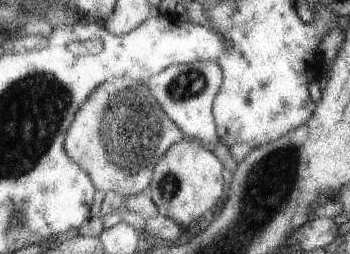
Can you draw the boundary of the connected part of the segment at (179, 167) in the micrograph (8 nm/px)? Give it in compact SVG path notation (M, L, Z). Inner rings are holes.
M189 138L172 144L156 162L151 182L145 190L153 199L159 215L168 216L188 228L217 202L221 202L227 193L223 184L223 161L204 145L197 139Z

